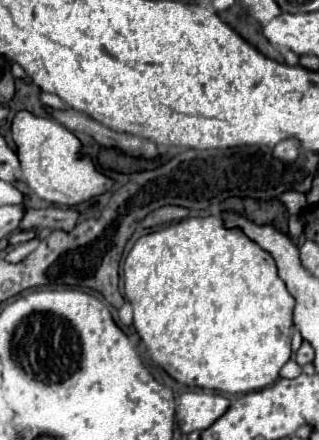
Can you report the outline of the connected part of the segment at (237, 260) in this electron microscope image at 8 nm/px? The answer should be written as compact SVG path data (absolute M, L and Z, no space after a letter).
M216 216L183 219L161 231L143 235L129 251L125 265L123 265L123 275L125 275L125 295L127 295L127 301L133 305L133 327L137 329L139 337L143 339L151 359L157 365L161 365L175 381L179 381L187 387L201 387L201 389L213 389L213 391L237 395L237 393L259 391L279 379L281 367L291 357L291 337L295 331L295 327L293 327L295 299L289 295L285 283L279 279L277 267L275 267L275 261L271 259L271 255L267 251L263 251L257 243L247 239L239 229L225 229L223 219Z

